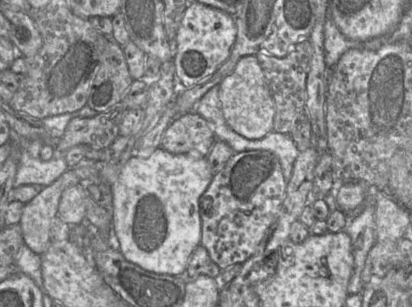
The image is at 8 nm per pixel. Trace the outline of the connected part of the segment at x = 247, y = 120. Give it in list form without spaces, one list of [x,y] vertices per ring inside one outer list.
[[[256,55],[241,57],[219,86],[222,113],[232,130],[247,139],[261,139],[273,130],[275,102]]]

